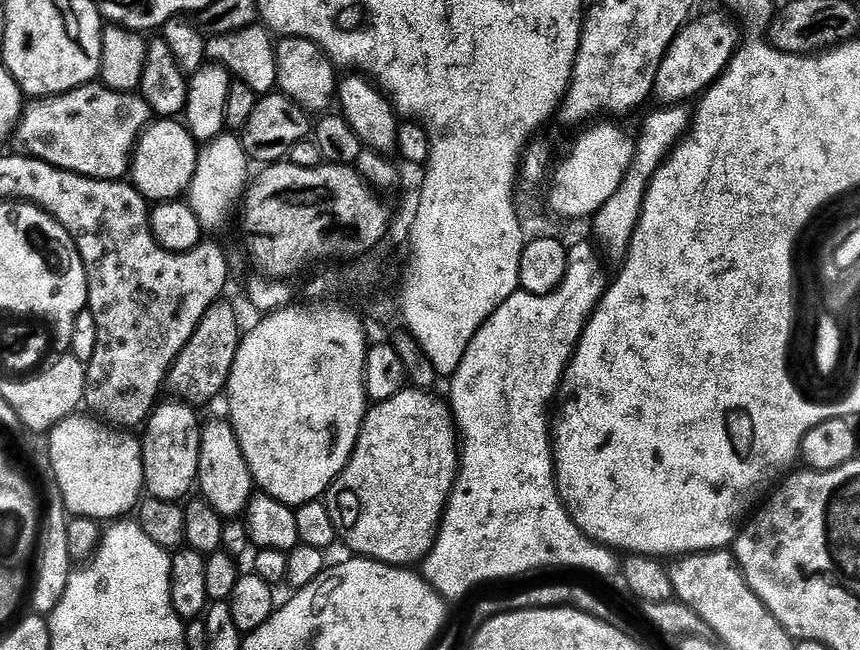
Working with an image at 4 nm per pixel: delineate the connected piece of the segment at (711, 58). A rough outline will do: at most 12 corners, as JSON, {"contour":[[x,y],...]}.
{"contour":[[726,13],[681,28],[658,70],[668,102],[707,92],[741,47]]}

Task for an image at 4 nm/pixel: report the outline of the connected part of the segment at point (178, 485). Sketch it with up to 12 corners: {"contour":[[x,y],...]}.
{"contour":[[180,400],[146,421],[145,485],[180,502],[200,478],[204,424]]}

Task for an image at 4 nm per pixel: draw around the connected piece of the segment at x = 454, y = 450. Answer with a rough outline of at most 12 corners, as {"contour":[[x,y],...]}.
{"contour":[[368,408],[334,485],[357,557],[416,566],[460,471],[452,409]]}

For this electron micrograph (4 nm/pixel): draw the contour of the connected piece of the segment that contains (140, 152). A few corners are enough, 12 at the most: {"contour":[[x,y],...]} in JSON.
{"contour":[[179,119],[149,123],[131,183],[149,202],[179,200],[198,141]]}

